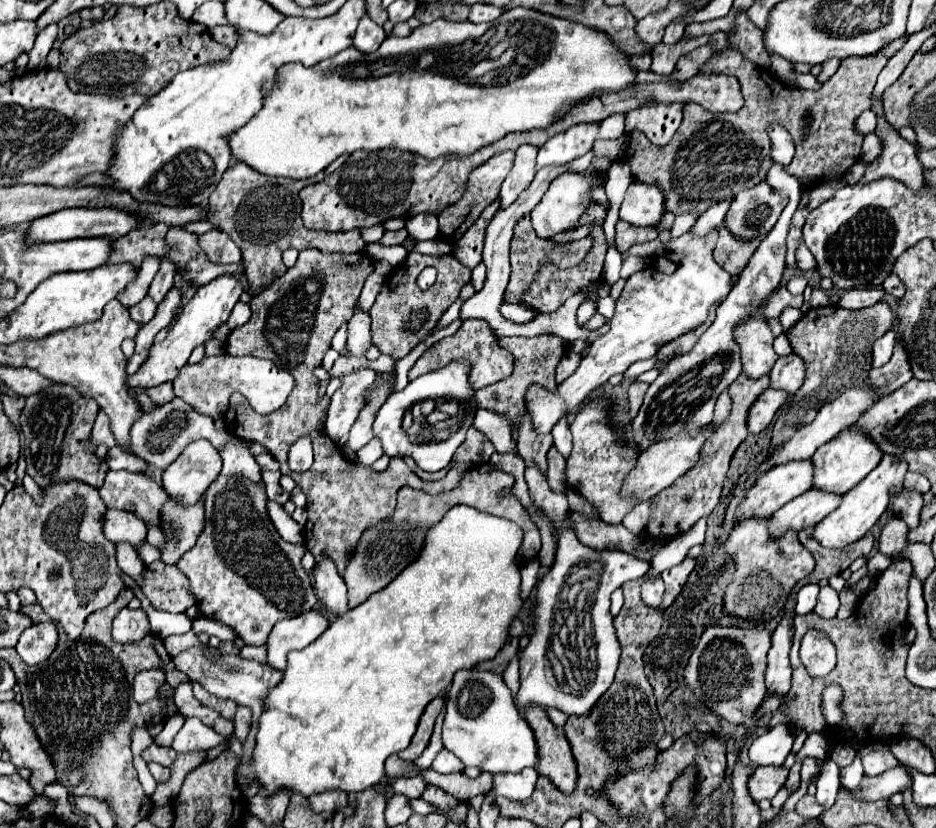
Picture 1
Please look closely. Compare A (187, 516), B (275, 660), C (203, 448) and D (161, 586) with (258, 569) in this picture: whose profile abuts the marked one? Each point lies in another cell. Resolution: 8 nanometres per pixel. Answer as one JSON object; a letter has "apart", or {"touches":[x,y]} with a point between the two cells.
{"A":{"touches":[198,535]},"B":{"touches":[285,618]},"C":{"touches":[210,485]},"D":{"touches":[187,581]}}

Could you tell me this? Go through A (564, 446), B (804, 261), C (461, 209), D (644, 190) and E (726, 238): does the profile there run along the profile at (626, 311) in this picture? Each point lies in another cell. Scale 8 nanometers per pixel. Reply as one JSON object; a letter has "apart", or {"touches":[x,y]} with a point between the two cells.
{"A":{"touches":[556,423]},"B":"apart","C":"apart","D":"apart","E":{"touches":[715,260]}}

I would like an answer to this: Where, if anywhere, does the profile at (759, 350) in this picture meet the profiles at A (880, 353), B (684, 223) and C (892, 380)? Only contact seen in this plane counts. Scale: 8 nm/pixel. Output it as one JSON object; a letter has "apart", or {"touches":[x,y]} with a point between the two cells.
{"A":"apart","B":"apart","C":"apart"}

